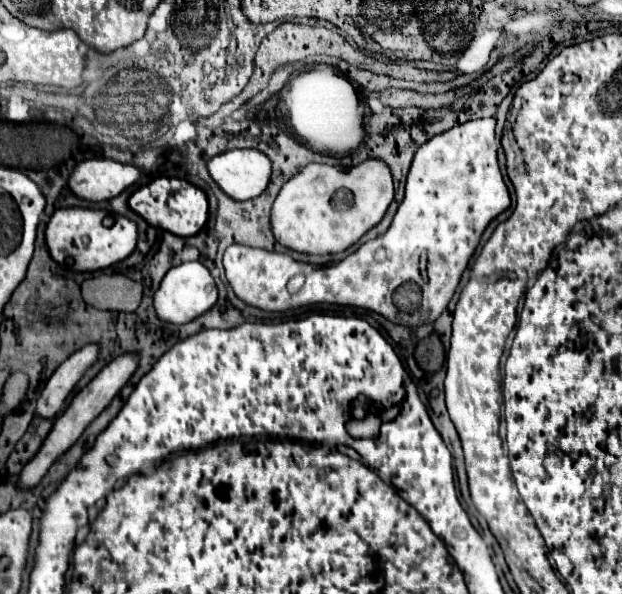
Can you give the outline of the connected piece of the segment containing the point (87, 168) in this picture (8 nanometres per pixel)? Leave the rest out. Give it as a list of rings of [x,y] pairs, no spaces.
[[[88,159],[72,169],[68,187],[78,199],[96,203],[120,195],[138,177],[140,169],[134,165],[122,165],[110,159]]]

